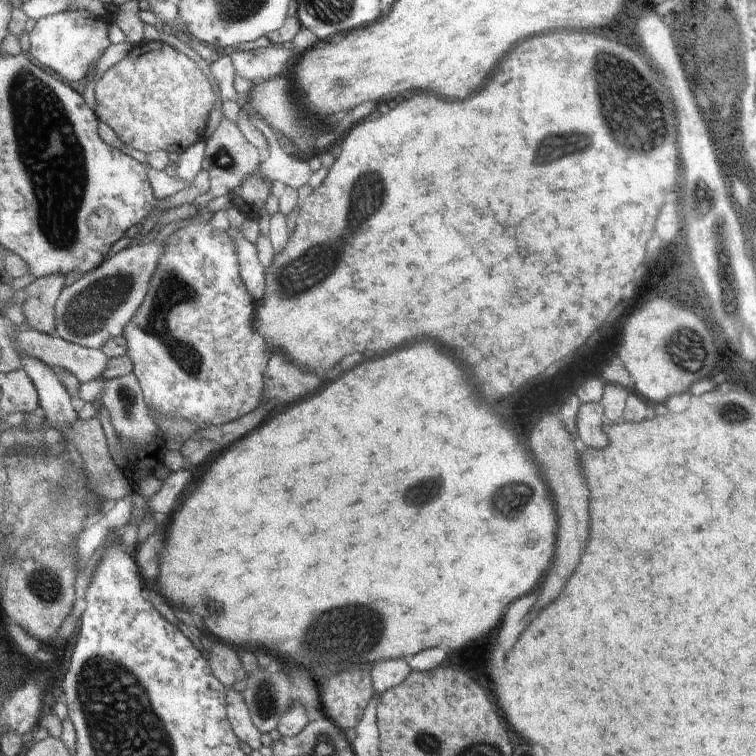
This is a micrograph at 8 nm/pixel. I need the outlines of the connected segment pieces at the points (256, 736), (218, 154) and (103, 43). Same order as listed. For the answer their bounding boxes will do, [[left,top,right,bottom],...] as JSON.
[[228,689,269,750],[205,117,263,196],[28,9,112,82]]

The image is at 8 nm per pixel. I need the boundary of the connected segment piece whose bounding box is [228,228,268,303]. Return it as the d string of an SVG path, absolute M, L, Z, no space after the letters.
M233 228L228 232L237 244L241 271L247 287L250 289L250 294L260 303L264 300L268 290L268 277L267 270L260 262L258 246L247 240L244 233L237 228Z

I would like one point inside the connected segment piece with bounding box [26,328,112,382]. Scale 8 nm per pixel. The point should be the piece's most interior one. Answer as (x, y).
(87, 363)

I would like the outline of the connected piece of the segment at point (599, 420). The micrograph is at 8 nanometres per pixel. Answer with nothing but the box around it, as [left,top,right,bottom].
[576,403,608,448]

